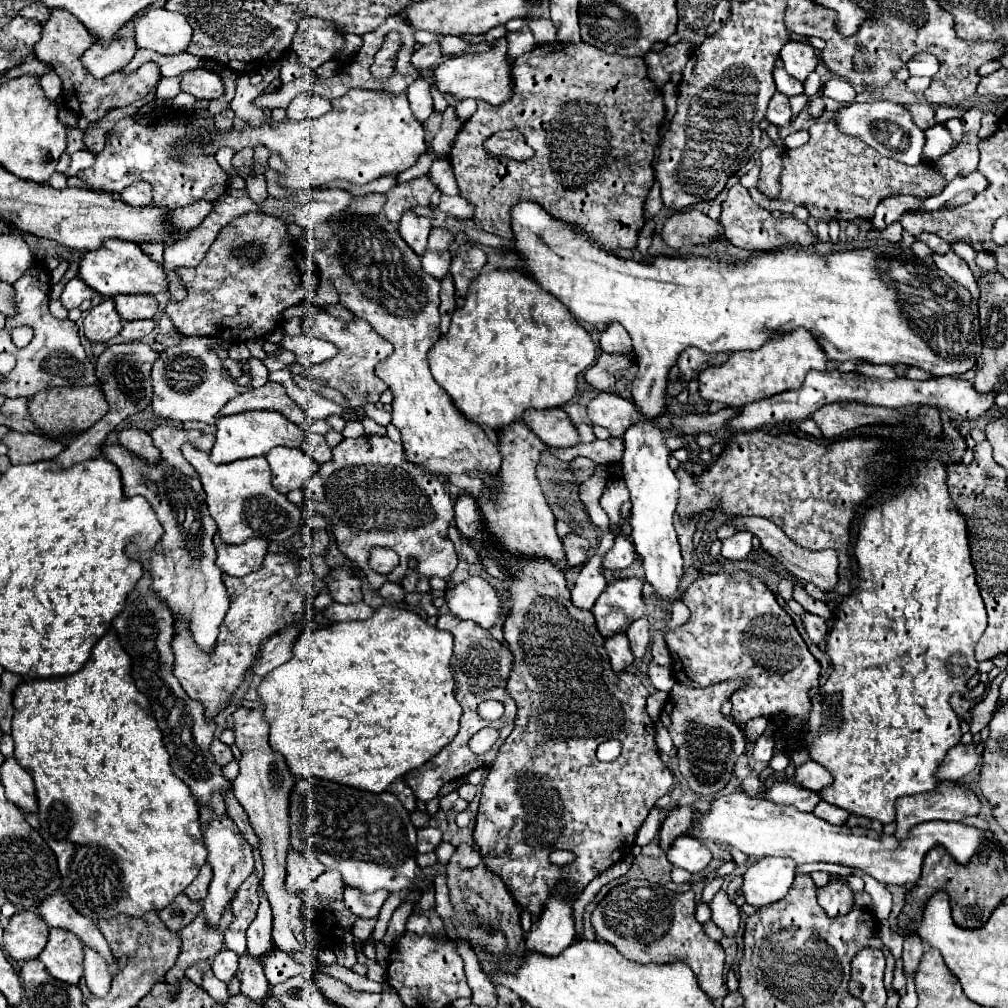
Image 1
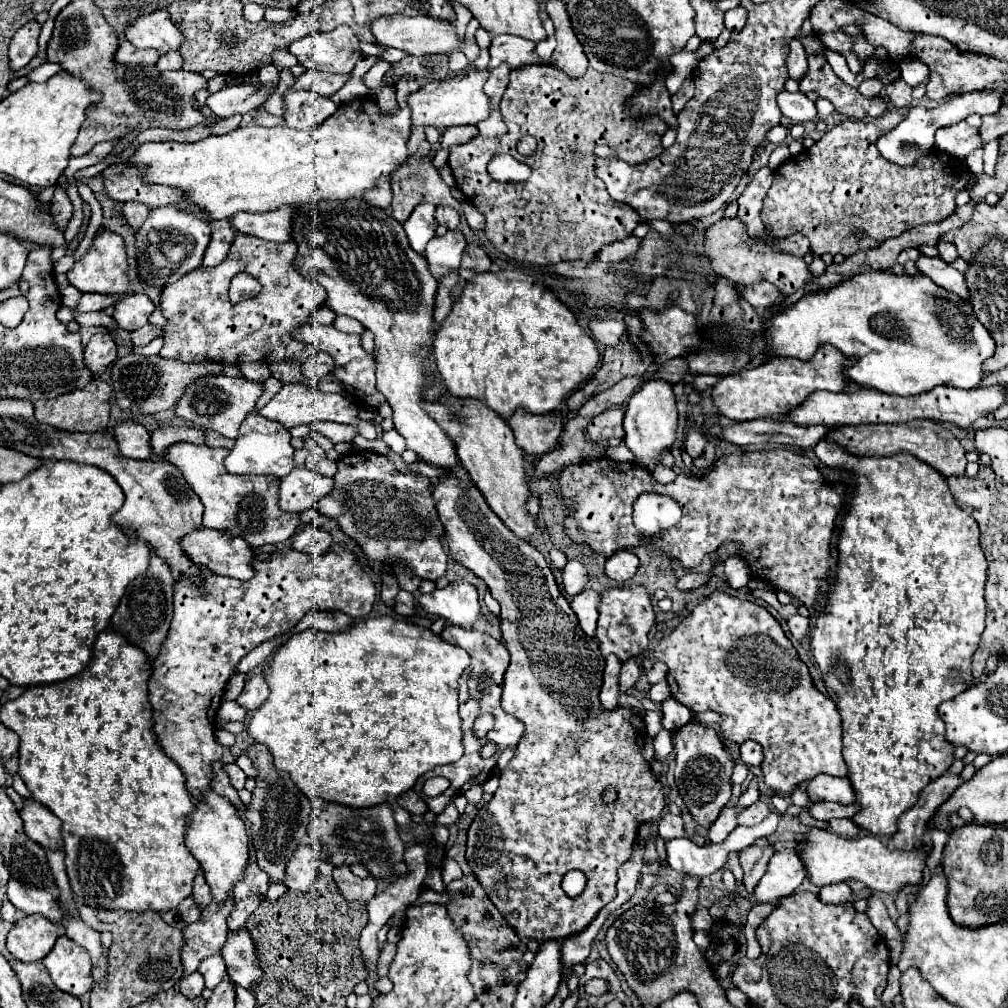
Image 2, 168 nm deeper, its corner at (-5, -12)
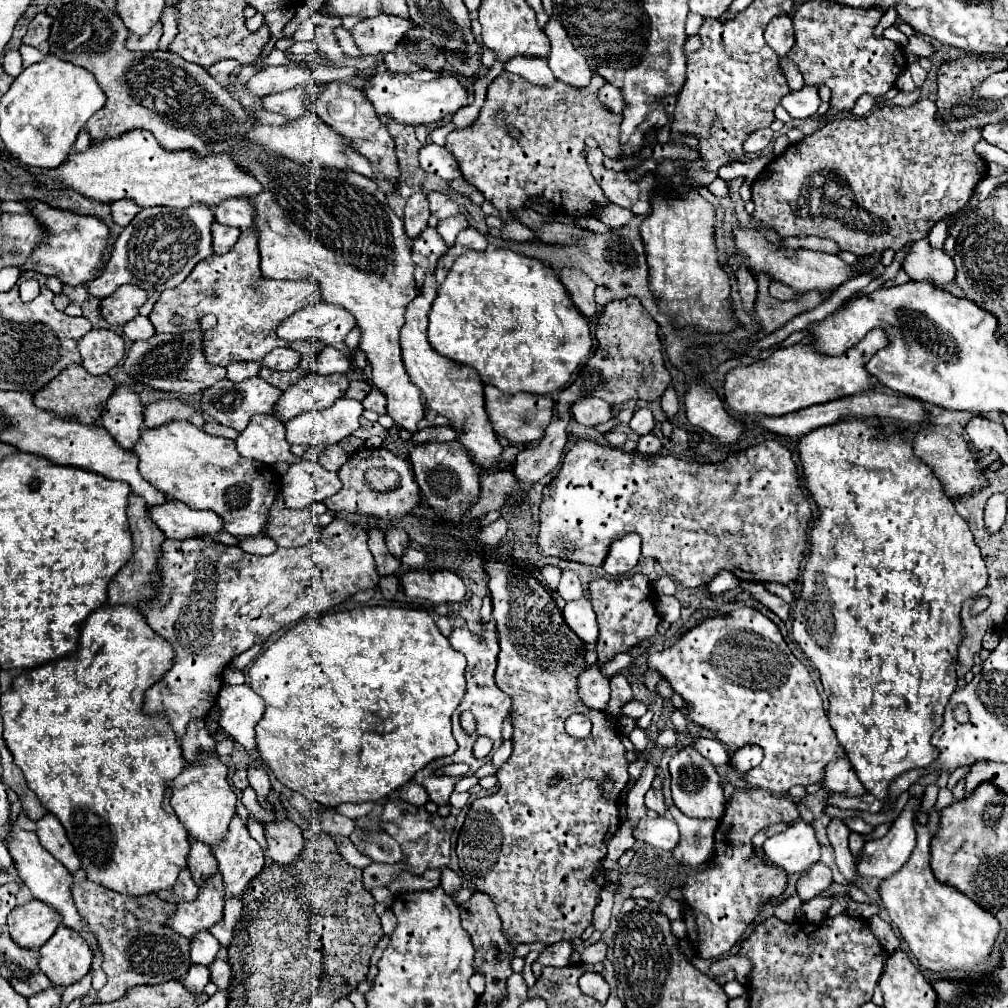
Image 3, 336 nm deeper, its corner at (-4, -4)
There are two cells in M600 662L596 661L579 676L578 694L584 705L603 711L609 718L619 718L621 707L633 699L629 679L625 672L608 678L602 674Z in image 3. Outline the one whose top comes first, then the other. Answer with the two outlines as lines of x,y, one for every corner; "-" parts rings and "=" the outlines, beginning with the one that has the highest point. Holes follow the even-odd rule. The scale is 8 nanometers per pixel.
596,661
579,676
578,694
584,705
596,711
605,711
610,703
609,678
602,674
600,662
=
625,672
614,674
609,678
611,689
610,703
604,713
609,715
609,718
619,718
621,716
621,707
633,699
633,693
629,679

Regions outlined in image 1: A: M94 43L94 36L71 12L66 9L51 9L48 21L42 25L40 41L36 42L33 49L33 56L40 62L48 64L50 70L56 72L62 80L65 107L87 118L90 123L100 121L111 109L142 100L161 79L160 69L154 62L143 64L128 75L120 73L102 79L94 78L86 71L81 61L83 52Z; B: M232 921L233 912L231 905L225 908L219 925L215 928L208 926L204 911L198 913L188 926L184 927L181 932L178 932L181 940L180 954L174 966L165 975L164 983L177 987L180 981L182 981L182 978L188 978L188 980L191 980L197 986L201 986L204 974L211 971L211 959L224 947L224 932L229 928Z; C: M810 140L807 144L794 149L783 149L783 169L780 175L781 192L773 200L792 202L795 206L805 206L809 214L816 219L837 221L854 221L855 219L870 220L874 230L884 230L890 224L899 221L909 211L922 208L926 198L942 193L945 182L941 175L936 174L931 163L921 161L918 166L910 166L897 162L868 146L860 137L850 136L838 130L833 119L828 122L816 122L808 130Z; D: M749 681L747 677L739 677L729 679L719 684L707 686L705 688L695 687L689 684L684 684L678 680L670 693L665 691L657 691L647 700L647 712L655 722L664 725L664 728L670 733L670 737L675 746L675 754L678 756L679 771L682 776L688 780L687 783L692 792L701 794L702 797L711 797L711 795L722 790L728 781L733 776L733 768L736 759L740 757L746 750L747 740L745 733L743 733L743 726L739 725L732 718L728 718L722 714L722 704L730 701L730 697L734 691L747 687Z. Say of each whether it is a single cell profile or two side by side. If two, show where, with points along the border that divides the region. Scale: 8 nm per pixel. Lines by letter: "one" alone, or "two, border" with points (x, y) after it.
A: one
B: two, border (210, 959), (196, 961), (184, 973), (185, 977)
C: two, border (924, 199), (913, 194), (900, 193), (889, 195), (874, 208), (874, 213), (869, 219)
D: two, border (669, 693), (659, 713), (658, 721)

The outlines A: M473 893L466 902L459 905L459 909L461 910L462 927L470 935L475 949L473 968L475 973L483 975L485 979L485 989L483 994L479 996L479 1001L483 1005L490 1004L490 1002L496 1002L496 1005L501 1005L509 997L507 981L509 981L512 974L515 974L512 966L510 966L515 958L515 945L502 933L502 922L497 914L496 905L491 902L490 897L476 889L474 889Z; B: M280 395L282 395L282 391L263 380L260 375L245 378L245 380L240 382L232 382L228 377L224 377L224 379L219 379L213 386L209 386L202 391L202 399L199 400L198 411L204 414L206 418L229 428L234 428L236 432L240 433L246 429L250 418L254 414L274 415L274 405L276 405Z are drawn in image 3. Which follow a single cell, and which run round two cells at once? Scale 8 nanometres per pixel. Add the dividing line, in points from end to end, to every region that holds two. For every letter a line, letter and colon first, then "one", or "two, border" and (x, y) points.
A: one
B: one

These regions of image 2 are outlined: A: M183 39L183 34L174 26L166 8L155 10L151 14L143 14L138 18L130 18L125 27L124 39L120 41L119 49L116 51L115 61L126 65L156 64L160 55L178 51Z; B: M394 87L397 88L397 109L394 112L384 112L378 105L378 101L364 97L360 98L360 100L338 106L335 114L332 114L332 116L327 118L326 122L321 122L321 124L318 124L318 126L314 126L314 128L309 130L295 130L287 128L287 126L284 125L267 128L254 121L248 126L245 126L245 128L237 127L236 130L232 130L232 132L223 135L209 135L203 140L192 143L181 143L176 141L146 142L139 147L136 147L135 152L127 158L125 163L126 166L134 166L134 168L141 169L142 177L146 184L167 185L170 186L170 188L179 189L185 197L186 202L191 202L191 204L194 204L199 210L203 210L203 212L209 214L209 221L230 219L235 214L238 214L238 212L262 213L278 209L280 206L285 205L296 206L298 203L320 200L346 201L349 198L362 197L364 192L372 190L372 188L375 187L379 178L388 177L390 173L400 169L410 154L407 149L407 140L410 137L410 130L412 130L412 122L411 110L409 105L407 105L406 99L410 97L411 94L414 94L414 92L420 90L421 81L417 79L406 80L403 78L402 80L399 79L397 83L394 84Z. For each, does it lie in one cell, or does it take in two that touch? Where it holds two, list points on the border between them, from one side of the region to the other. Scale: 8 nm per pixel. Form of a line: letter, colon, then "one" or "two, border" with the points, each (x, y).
A: two, border (124, 39), (128, 39), (136, 47), (153, 48), (160, 54)
B: one

